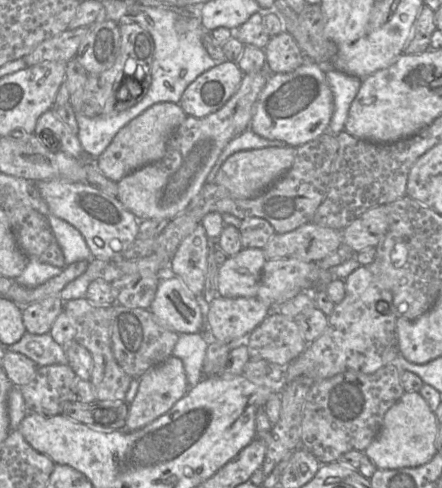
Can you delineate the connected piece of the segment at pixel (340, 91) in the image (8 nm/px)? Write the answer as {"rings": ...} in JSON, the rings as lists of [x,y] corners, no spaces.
{"rings":[[[325,68],[326,80],[333,95],[333,114],[325,133],[338,135],[345,130],[350,106],[359,92],[361,80],[335,68]]]}

